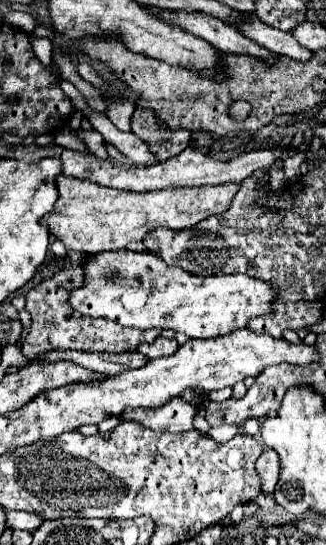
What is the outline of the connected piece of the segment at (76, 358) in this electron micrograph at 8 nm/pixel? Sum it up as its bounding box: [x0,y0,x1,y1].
[44,351,148,375]

